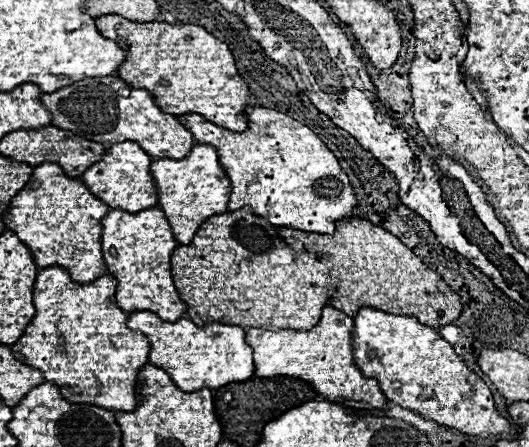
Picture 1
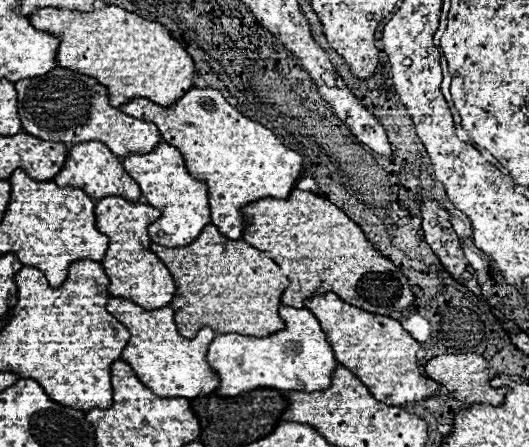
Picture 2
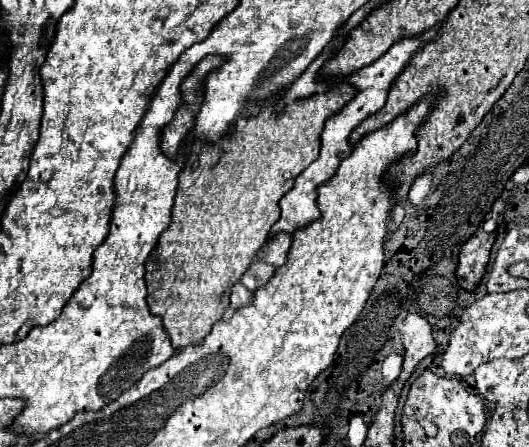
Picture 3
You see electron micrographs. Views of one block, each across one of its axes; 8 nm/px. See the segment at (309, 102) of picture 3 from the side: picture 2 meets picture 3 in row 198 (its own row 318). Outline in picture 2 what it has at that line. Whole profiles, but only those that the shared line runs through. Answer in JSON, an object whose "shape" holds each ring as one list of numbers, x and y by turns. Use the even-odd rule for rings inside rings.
{"shape":[[208,224,188,246,166,248,152,244,150,250,166,264,176,282,170,308,176,314,176,326,182,336,194,338,200,328,208,326,216,334,242,332,244,336,262,338,284,328,278,308,288,278,264,252,242,240,228,240,212,224]]}

